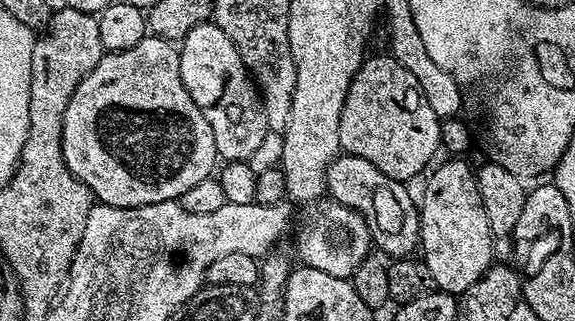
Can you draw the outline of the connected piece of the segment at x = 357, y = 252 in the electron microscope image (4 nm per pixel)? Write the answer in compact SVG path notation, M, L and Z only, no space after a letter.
M319 199L307 206L306 219L298 229L298 261L308 267L316 267L316 271L328 271L328 275L336 275L347 279L353 278L356 267L372 251L372 234L366 221L354 209L344 207L333 199Z

